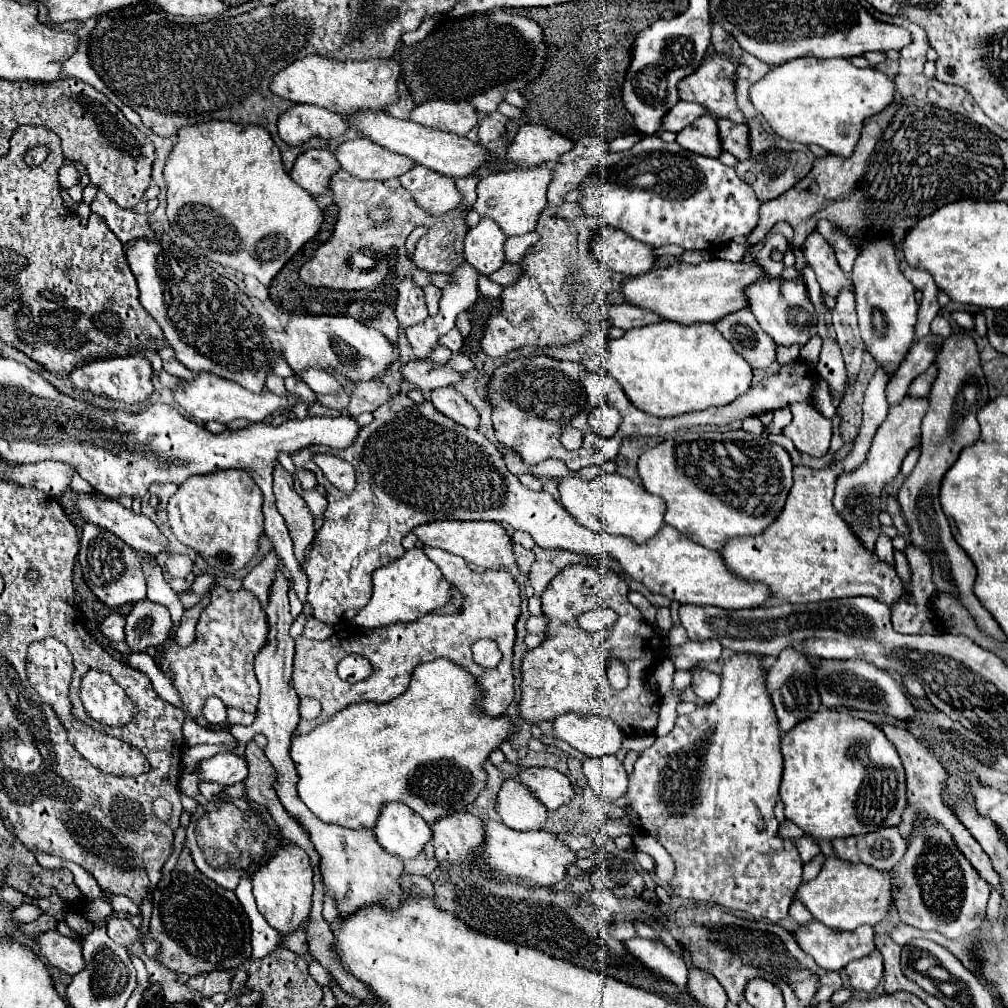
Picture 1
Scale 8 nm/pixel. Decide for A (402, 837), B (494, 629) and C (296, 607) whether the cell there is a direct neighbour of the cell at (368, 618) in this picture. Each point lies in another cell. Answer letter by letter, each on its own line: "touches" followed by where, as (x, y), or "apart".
A: apart
B: touches (392, 623)
C: apart

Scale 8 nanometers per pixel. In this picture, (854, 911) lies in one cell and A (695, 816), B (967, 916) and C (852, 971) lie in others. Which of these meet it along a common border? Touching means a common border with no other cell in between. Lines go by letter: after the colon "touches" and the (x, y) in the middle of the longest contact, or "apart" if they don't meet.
A: touches (796, 890)
B: touches (894, 886)
C: apart

